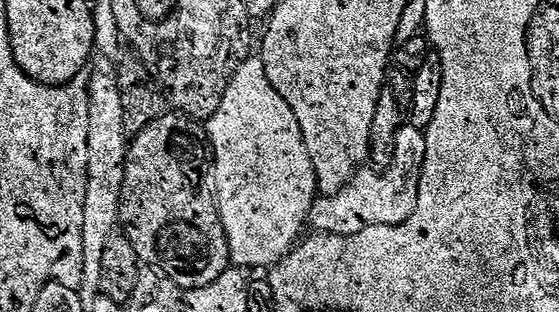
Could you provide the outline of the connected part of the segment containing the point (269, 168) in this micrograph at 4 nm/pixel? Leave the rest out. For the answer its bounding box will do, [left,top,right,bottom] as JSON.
[206,56,318,270]

